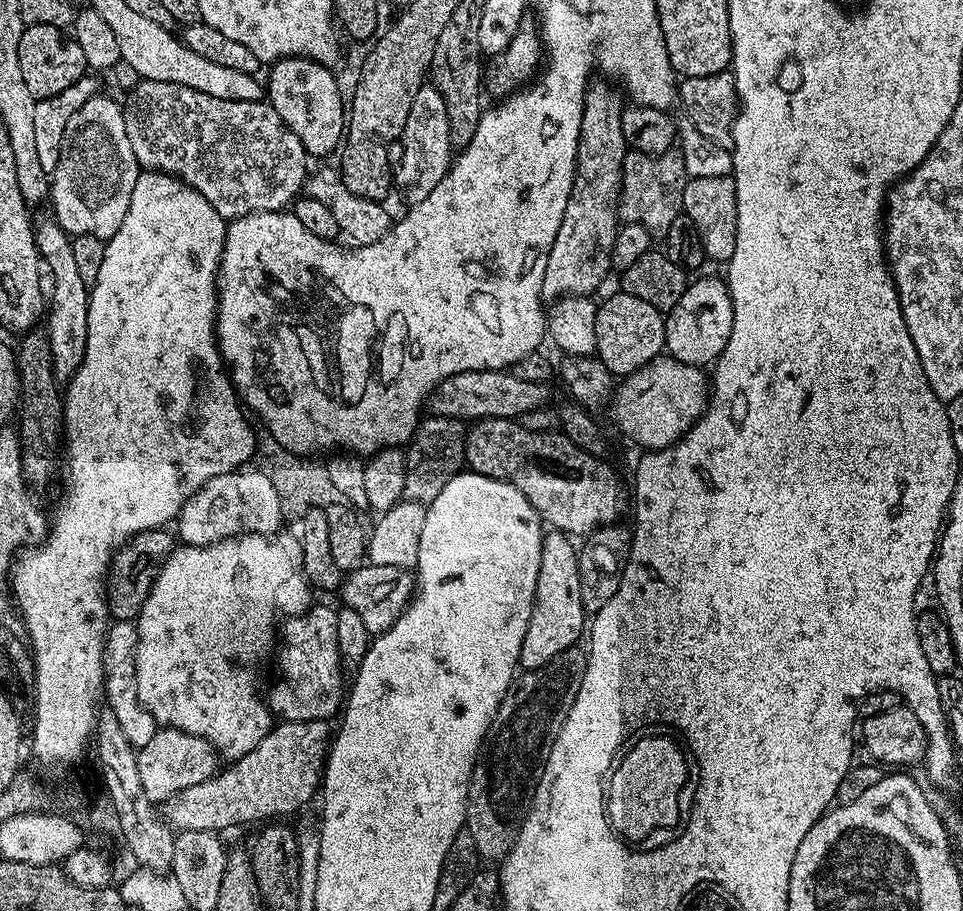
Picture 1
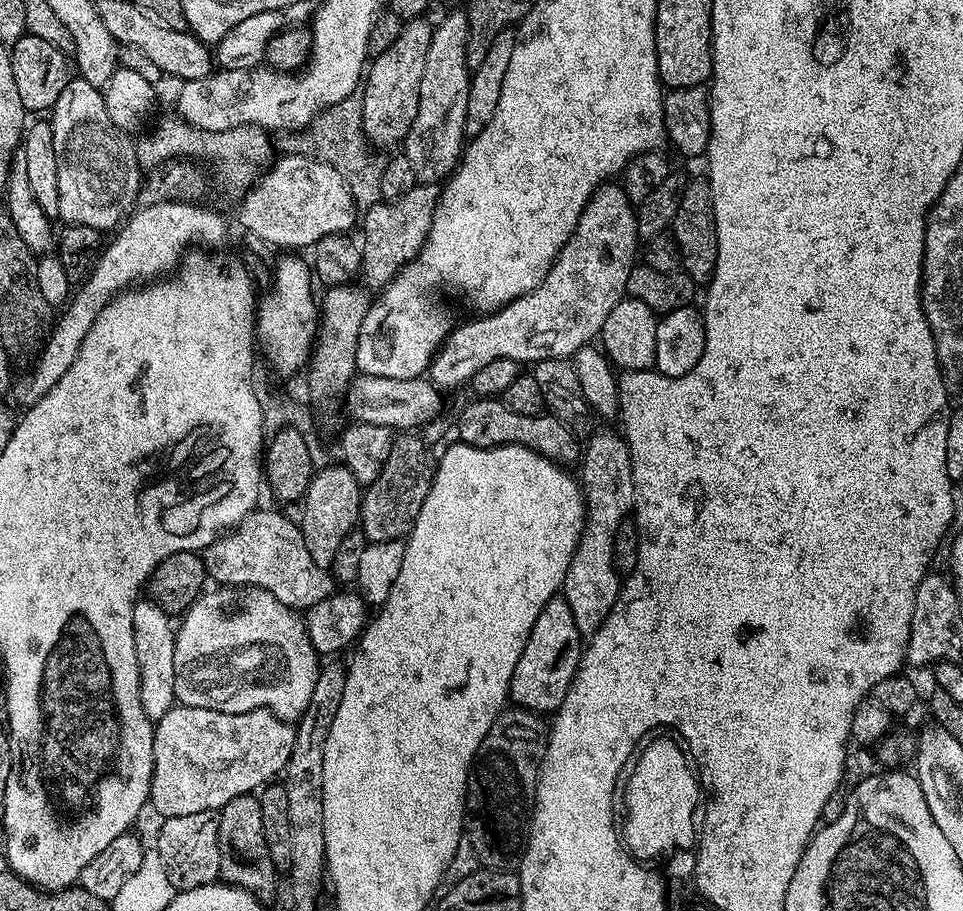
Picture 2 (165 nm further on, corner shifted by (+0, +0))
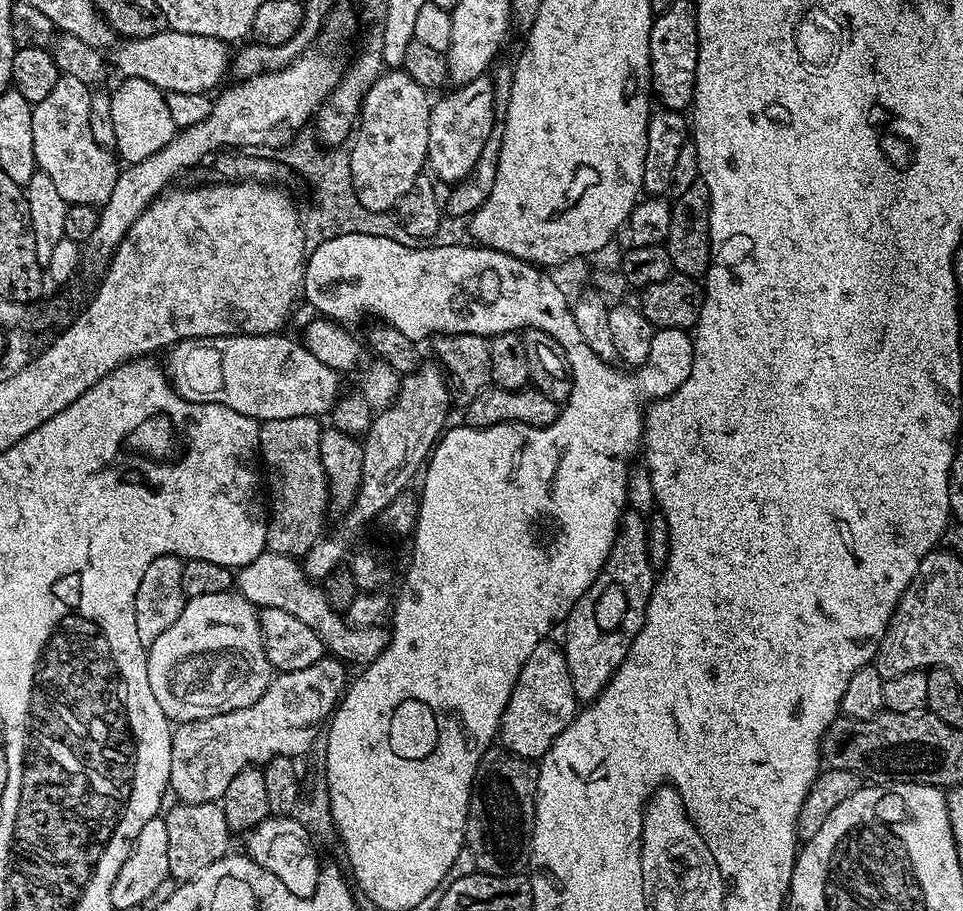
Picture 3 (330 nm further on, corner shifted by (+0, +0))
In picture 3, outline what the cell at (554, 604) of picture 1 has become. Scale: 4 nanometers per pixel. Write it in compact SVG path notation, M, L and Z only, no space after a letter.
M545 638L538 646L534 646L534 654L530 654L522 666L518 682L514 682L510 702L506 702L506 710L500 719L499 743L504 743L511 755L525 762L539 761L548 753L549 746L556 741L558 734L566 730L577 711L578 701L572 693L567 658L559 643L556 645L552 638Z

